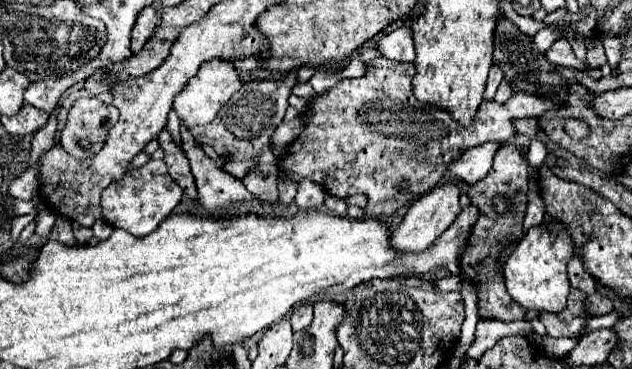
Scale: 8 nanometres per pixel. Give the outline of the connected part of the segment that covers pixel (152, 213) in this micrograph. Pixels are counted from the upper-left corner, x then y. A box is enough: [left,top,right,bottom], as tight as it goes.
[102,159,182,237]

